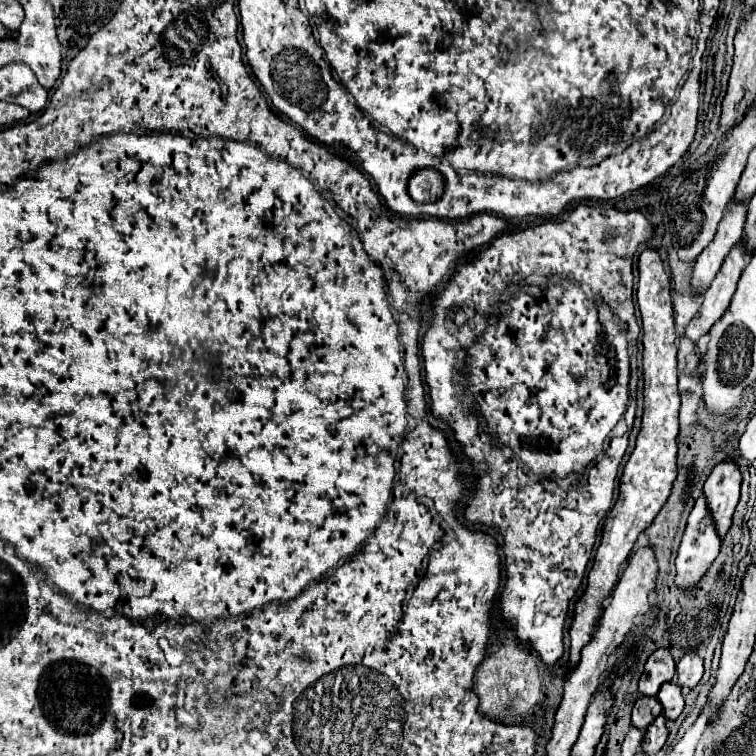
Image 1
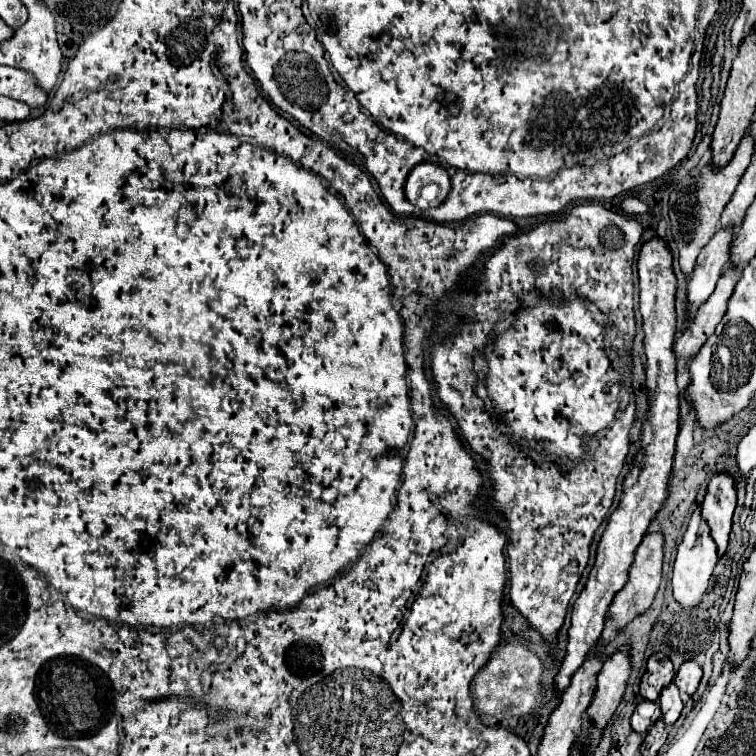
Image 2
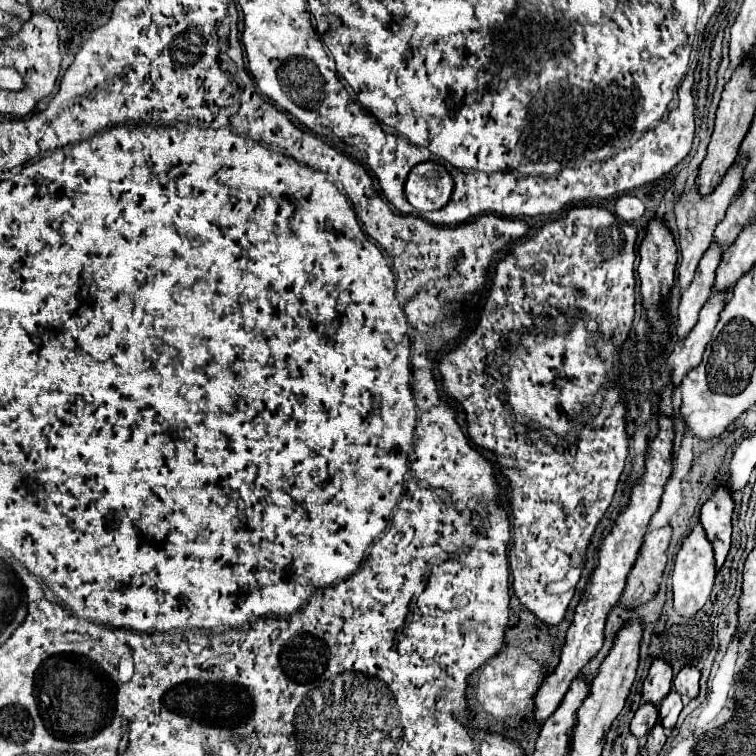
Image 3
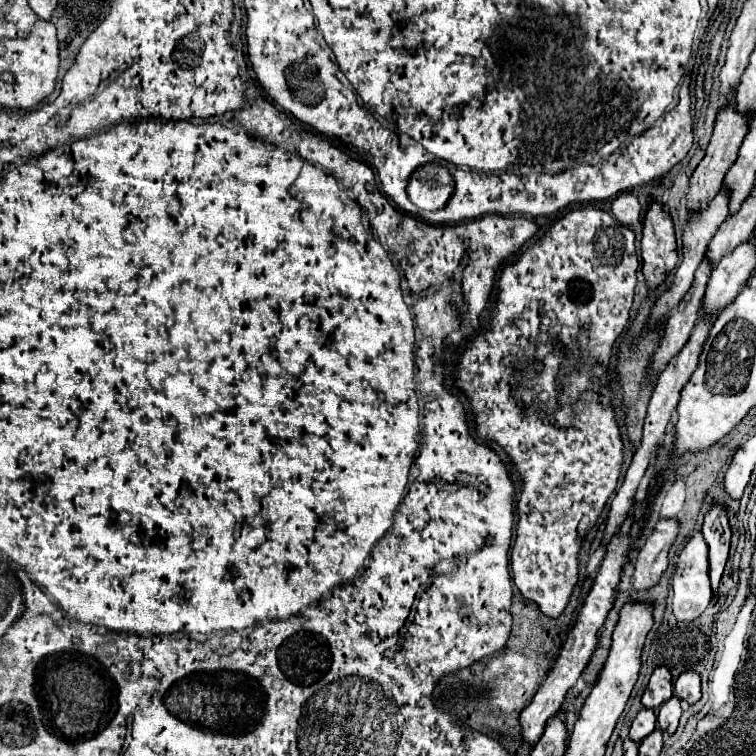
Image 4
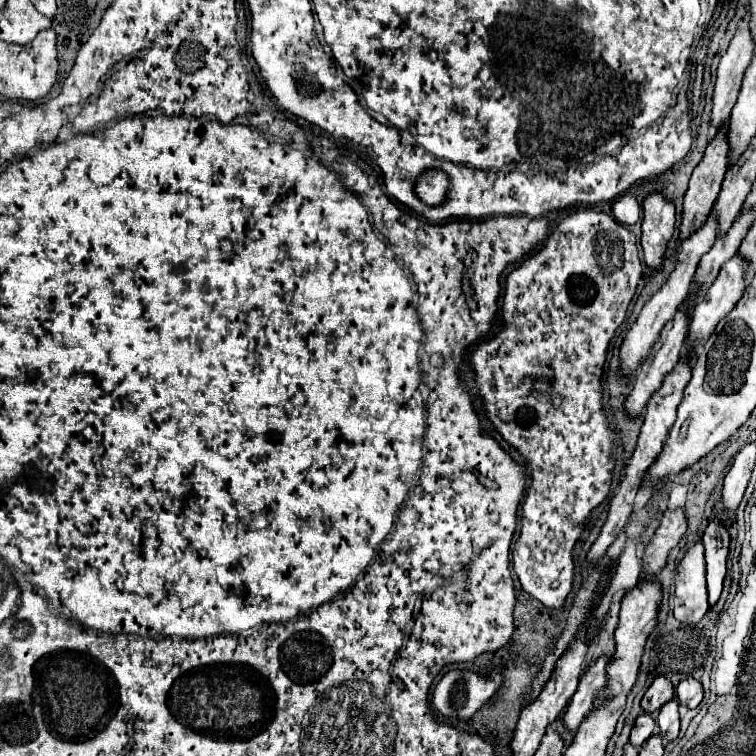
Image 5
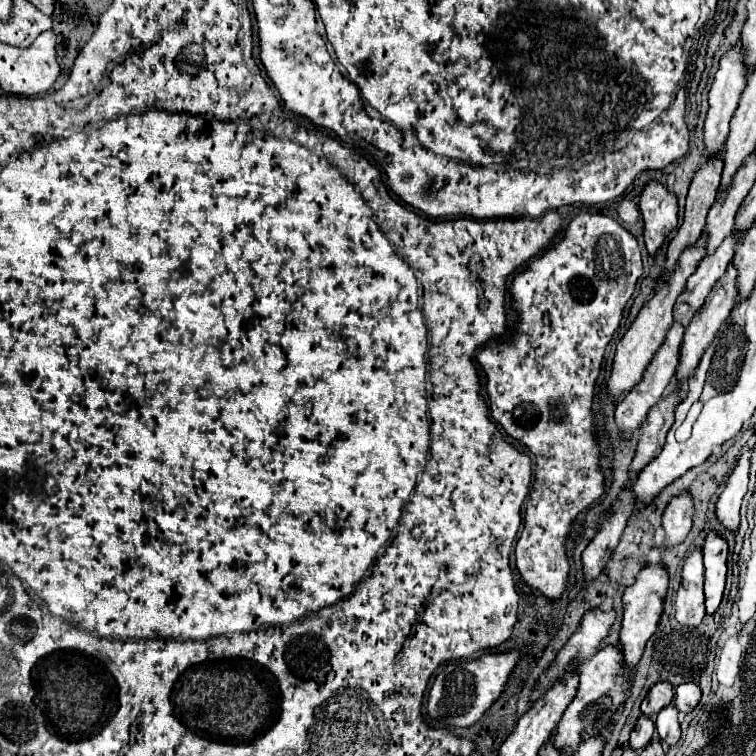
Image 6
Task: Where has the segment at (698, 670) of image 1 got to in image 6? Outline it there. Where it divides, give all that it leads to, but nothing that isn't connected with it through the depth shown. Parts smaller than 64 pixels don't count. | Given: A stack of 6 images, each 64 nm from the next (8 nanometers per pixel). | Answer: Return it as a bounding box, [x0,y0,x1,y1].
[674,682,700,714]

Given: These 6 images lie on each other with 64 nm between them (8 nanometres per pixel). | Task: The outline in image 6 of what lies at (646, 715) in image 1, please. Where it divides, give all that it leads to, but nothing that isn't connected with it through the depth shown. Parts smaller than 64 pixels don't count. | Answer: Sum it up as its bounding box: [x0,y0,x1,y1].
[630,716,654,750]

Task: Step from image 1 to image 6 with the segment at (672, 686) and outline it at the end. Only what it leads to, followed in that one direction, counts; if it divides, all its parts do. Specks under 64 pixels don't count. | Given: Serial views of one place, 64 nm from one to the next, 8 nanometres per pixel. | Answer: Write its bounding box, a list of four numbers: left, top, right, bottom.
[656,706,680,746]

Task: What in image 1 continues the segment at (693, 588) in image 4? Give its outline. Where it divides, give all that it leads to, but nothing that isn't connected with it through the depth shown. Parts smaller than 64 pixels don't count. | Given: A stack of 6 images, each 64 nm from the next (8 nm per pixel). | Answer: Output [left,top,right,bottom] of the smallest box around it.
[674,496,720,592]

